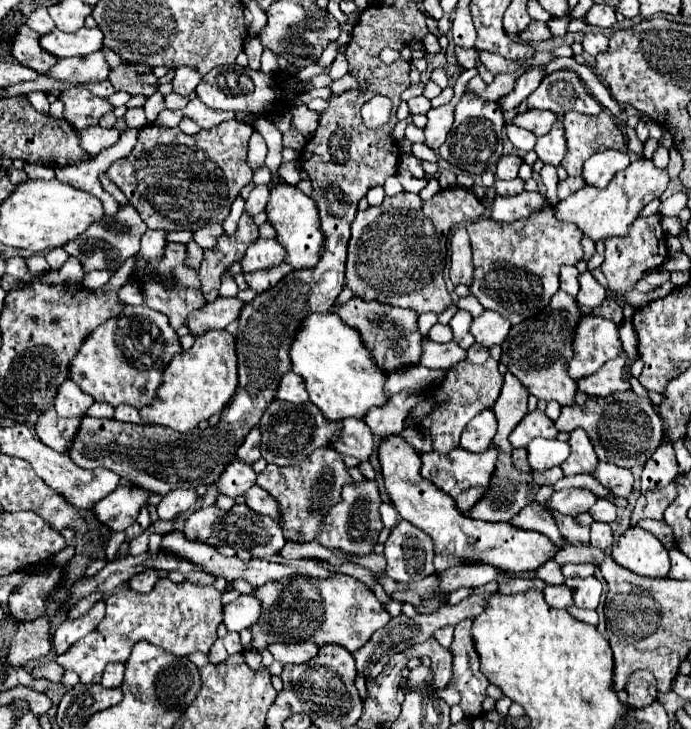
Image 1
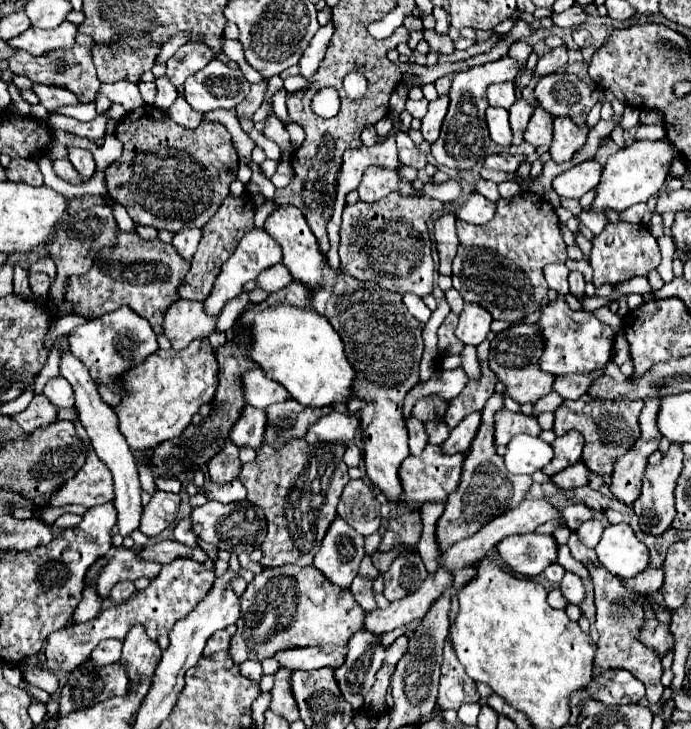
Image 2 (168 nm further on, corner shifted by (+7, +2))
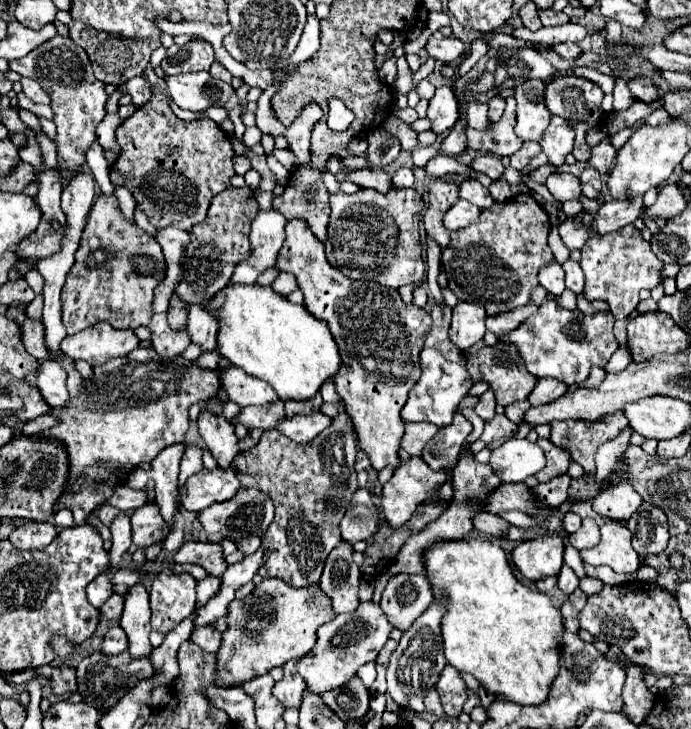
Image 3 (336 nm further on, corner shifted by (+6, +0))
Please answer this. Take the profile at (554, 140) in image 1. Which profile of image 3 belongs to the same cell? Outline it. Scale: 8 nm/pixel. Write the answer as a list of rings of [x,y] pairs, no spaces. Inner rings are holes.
[[[530,79],[524,85],[514,87],[518,109],[516,109],[516,135],[522,141],[536,141],[540,143],[540,137],[550,125],[552,113],[544,105],[544,81]]]

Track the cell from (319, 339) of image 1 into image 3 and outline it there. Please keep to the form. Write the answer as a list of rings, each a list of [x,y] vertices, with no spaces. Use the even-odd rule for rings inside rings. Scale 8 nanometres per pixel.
[[[230,285],[214,295],[210,303],[206,303],[208,309],[222,307],[220,311],[220,331],[218,331],[218,351],[224,355],[232,365],[240,367],[252,377],[258,377],[274,387],[278,397],[282,401],[294,399],[294,401],[308,401],[312,399],[322,383],[326,379],[332,379],[340,371],[340,353],[338,345],[328,331],[328,325],[312,313],[304,305],[294,305],[286,297],[274,293],[270,287],[260,285]]]

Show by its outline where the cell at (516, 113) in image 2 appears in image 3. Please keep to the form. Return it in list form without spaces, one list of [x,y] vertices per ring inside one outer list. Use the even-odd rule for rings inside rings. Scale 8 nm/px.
[[[508,97],[506,111],[490,133],[466,129],[468,149],[480,149],[480,151],[500,155],[500,157],[514,155],[522,147],[520,137],[516,137],[516,133],[514,133],[514,125],[516,125],[516,99]]]

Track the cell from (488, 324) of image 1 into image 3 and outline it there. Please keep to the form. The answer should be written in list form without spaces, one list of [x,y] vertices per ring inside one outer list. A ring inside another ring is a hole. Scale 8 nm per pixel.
[[[460,301],[452,311],[452,325],[450,325],[450,339],[460,349],[466,351],[474,343],[478,343],[486,333],[486,313],[482,305]]]

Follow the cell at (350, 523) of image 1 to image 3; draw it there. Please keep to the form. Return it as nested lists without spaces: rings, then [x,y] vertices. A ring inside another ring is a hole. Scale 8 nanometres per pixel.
[[[344,539],[324,563],[324,573],[320,577],[322,591],[332,599],[336,613],[352,613],[358,607],[358,585],[360,585],[360,569],[352,561],[354,547]]]

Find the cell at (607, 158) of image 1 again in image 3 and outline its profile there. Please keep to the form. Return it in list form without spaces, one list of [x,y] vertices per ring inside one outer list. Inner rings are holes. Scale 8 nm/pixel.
[[[552,173],[546,181],[546,187],[550,193],[560,201],[570,201],[570,199],[580,199],[582,197],[582,183],[580,177],[572,173]]]

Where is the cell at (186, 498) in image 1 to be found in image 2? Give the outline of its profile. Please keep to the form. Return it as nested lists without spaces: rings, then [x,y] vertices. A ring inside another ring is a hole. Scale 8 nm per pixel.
[[[157,491],[151,497],[151,501],[143,507],[139,531],[147,537],[157,537],[177,519],[177,509],[179,509],[179,495]]]

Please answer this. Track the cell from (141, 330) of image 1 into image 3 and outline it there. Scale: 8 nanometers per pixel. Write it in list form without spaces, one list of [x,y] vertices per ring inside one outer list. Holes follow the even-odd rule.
[[[100,321],[76,335],[68,335],[60,349],[76,359],[88,361],[92,367],[104,365],[112,357],[126,357],[132,349],[140,347],[140,339],[132,329],[112,329],[112,325]]]

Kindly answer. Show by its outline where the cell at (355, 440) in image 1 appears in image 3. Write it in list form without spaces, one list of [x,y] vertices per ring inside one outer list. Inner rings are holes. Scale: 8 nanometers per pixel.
[[[312,413],[312,415],[296,415],[292,419],[284,419],[276,429],[296,443],[308,443],[318,433],[322,433],[330,423],[332,417],[324,413]]]

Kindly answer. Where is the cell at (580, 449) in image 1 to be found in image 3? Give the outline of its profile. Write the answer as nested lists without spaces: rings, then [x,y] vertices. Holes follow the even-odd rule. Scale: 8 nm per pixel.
[[[538,439],[538,445],[544,449],[546,467],[540,473],[536,473],[536,479],[538,481],[550,481],[558,475],[564,475],[568,471],[568,465],[570,465],[568,449],[560,449],[560,447],[552,445],[548,439]]]

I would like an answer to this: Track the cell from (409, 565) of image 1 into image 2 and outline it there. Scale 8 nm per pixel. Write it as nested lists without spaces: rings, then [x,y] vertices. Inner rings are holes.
[[[405,553],[393,561],[385,573],[385,591],[383,595],[389,601],[403,599],[405,595],[417,591],[427,579],[425,565],[417,553]]]

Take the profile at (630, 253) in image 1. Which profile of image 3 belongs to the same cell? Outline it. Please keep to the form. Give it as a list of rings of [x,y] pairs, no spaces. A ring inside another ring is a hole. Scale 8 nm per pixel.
[[[626,225],[624,229],[618,229],[616,233],[606,233],[604,237],[590,237],[584,243],[582,261],[580,267],[586,275],[586,287],[584,297],[588,301],[602,299],[610,305],[612,315],[616,319],[626,319],[628,313],[632,313],[638,305],[638,293],[642,289],[654,289],[660,283],[660,273],[664,269],[664,263],[652,253],[652,247],[648,241],[642,239],[640,231],[634,225]]]

